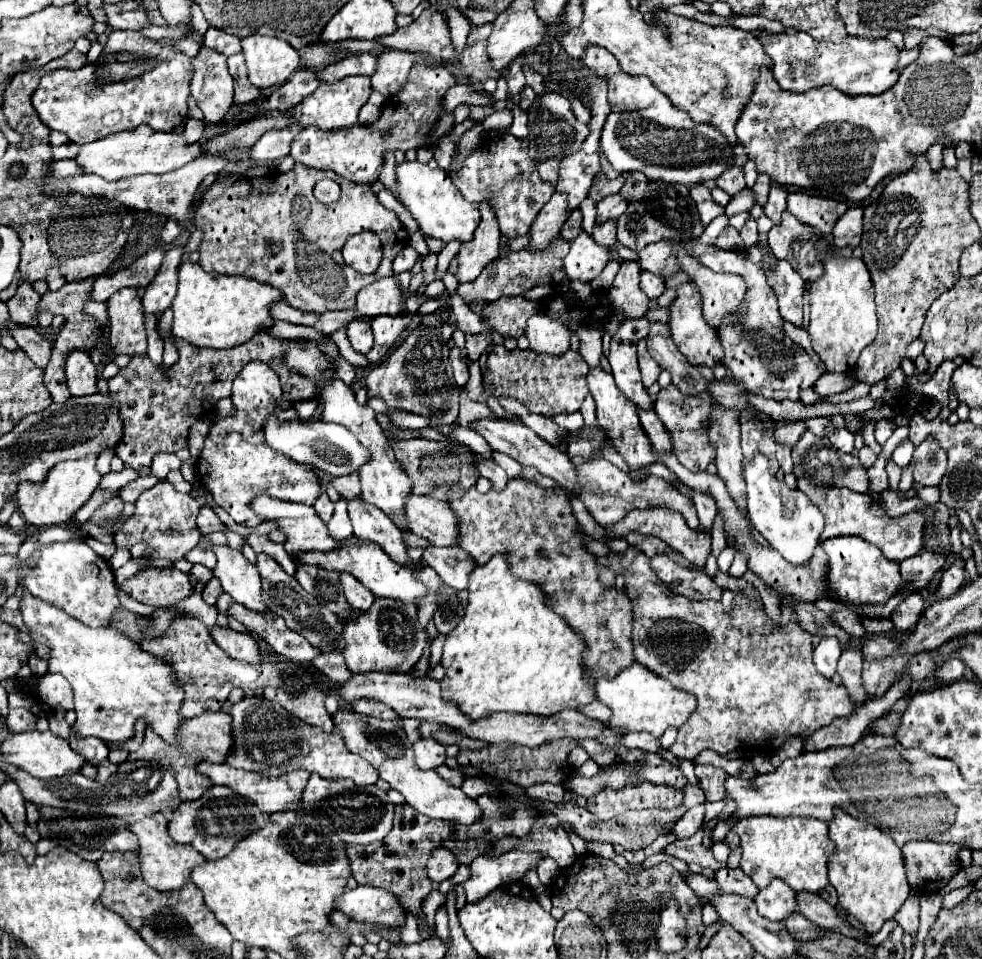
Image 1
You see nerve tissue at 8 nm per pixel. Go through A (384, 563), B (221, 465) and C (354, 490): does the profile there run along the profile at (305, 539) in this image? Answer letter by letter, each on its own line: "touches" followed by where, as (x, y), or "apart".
A: touches (318, 550)
B: touches (277, 498)
C: apart

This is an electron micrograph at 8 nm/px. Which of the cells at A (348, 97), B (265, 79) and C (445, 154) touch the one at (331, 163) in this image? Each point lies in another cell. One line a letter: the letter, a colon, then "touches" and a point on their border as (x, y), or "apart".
A: touches (329, 130)
B: apart
C: touches (444, 135)

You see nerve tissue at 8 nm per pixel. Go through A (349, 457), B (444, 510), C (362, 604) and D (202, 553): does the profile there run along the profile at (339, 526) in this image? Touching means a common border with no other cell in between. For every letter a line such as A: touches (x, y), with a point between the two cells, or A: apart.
A: apart
B: apart
C: apart
D: apart

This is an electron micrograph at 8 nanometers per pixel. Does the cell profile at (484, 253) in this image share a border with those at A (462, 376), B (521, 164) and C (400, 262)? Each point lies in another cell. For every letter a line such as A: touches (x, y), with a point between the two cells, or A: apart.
A: apart
B: touches (493, 215)
C: apart

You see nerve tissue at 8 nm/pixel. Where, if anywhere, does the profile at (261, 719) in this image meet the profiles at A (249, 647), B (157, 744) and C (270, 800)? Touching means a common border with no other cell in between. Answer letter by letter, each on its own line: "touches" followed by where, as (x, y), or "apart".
A: apart
B: touches (232, 736)
C: touches (268, 774)

